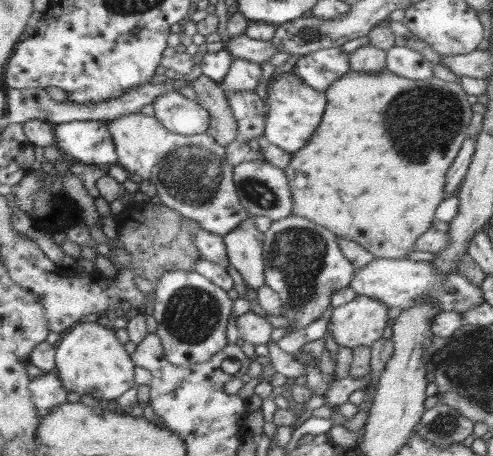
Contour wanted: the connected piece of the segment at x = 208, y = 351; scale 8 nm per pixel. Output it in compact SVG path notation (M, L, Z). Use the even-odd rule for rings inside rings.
M170 270L154 283L153 316L157 322L156 334L162 341L164 357L176 366L192 366L197 362L208 362L214 354L222 351L229 343L226 337L228 317L232 315L233 300L222 288L194 271Z

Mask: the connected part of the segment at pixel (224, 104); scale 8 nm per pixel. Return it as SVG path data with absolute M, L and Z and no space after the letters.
M200 75L190 82L190 86L196 92L198 104L210 113L210 122L206 133L225 148L239 134L237 122L222 85L207 76Z

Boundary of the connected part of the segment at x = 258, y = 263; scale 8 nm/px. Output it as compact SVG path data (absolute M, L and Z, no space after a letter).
M251 216L238 225L238 230L234 228L222 237L229 264L240 273L247 287L254 290L266 286L262 257L264 236L256 229Z

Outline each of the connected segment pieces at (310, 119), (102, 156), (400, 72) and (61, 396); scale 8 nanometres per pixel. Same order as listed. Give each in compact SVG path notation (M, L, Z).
M291 72L274 76L265 87L261 87L261 93L265 101L265 137L278 148L293 155L318 128L326 108L325 94L314 90L296 73Z
M87 120L53 125L56 145L69 160L84 164L116 164L115 142L107 121Z
M393 46L386 51L385 69L392 74L410 80L428 80L432 78L432 62L426 60L420 52L414 52L404 46Z
M32 371L29 389L37 416L46 416L53 408L67 401L68 391L53 371Z

